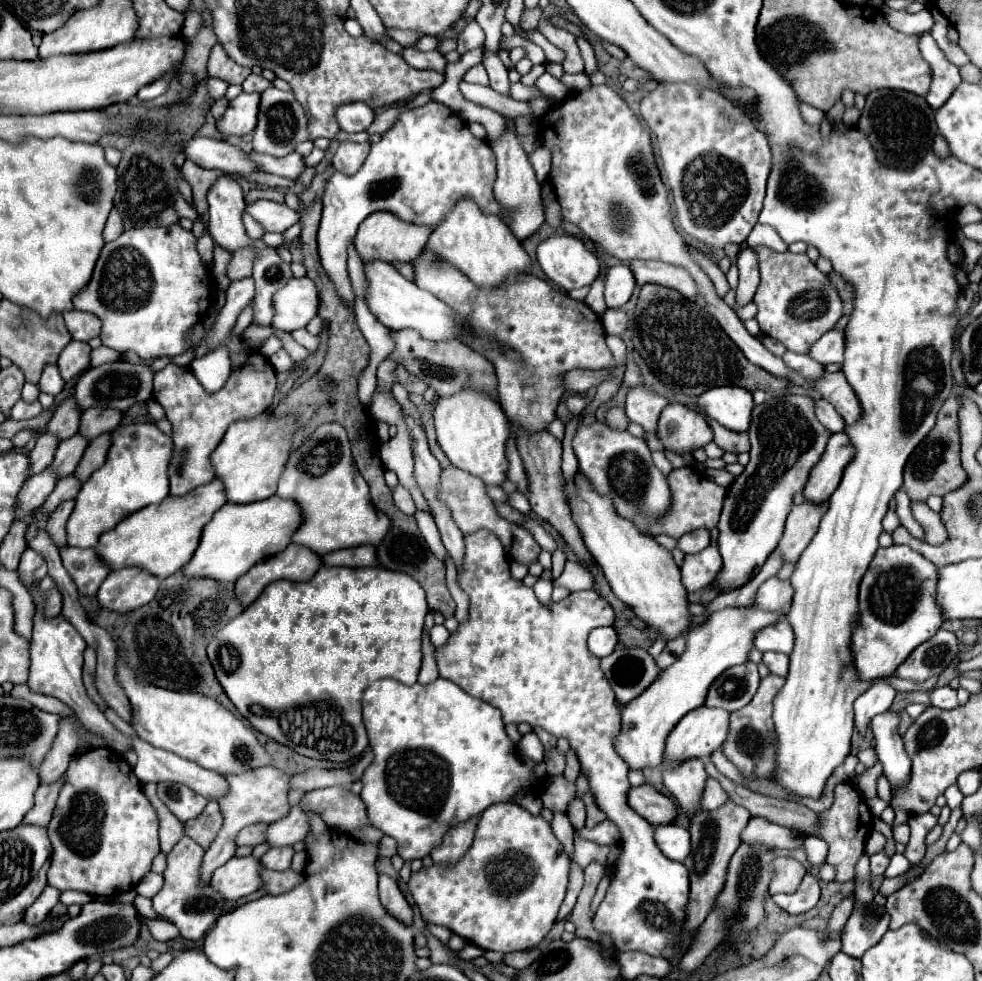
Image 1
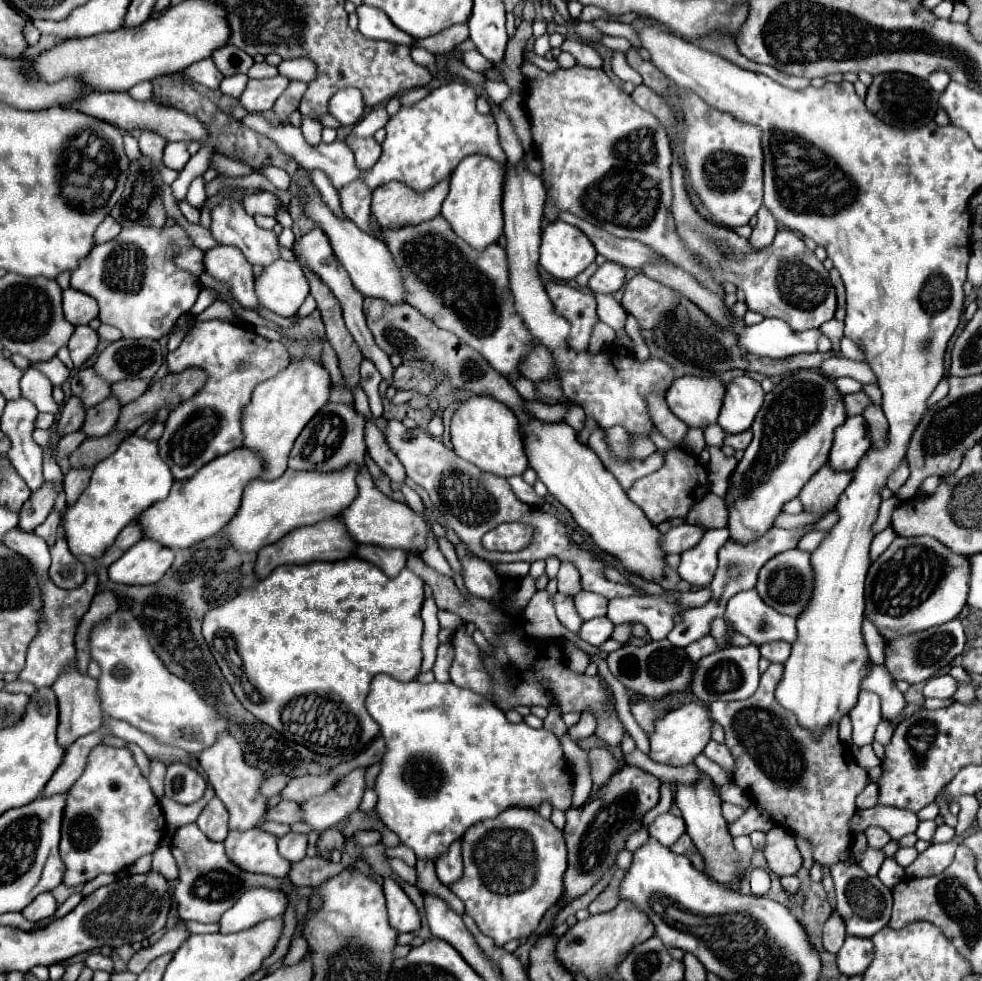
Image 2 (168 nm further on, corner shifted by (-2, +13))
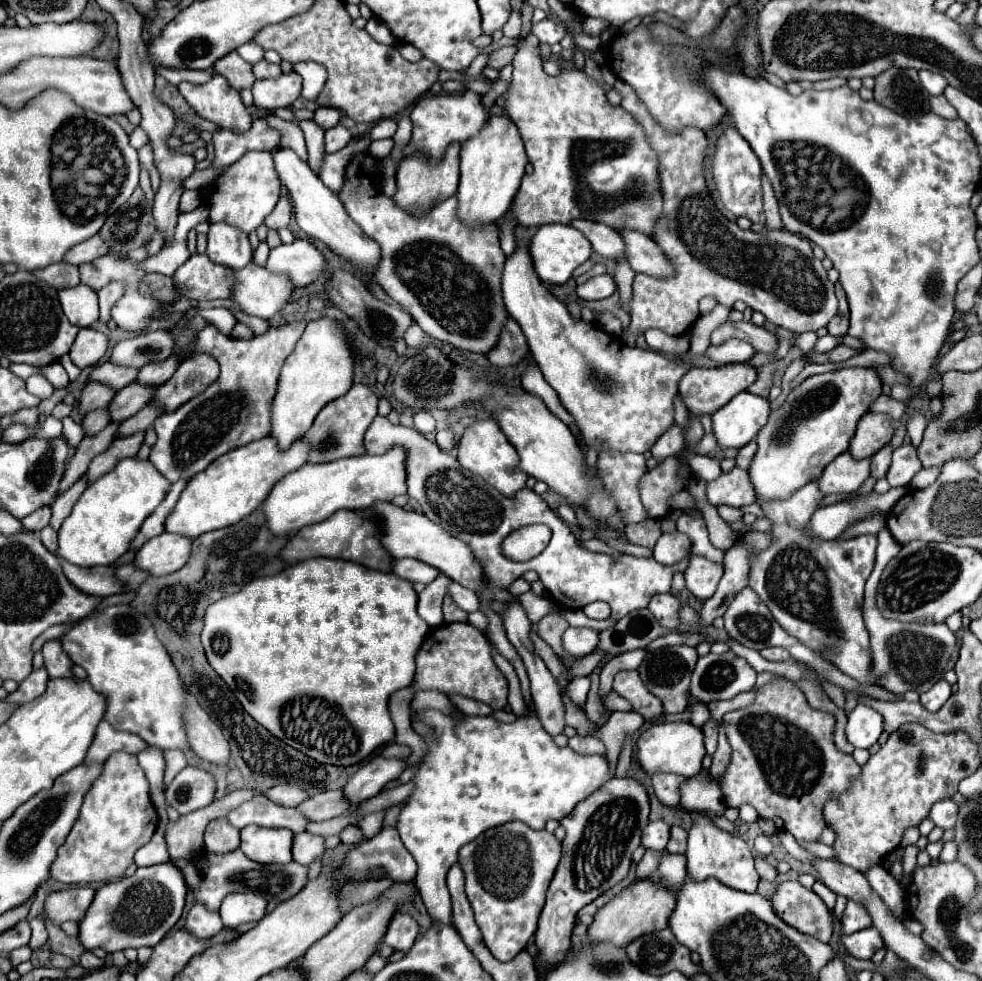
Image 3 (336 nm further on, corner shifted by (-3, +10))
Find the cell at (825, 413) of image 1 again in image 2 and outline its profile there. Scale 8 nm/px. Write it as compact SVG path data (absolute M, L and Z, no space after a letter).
M864 392L846 394L842 400L844 400L844 406L846 406L846 416L860 414L862 412L862 406L866 406L866 402L870 402L870 398Z

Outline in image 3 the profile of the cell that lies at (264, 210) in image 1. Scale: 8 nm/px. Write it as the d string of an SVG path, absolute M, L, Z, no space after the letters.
M247 153L239 161L227 167L217 181L201 197L201 203L209 209L209 223L229 223L243 233L255 231L263 219L275 209L281 193L281 181L275 173L271 153Z

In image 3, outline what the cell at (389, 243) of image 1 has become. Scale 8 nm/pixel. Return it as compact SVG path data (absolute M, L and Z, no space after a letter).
M451 143L445 151L445 157L439 163L431 163L429 157L425 157L423 153L413 153L405 157L405 161L401 161L397 169L397 193L393 199L405 211L421 215L427 213L431 205L437 205L439 201L455 195L457 187L459 187L459 143Z

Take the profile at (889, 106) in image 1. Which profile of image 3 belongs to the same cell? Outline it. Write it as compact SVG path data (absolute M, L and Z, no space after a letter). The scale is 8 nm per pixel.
M891 67L875 79L875 101L903 115L929 111L929 93L923 89L915 69Z

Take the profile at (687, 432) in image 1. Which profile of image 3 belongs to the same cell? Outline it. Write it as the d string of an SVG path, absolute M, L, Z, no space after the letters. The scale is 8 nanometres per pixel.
M731 363L731 365L721 365L715 369L693 367L679 381L679 393L691 413L695 413L695 415L715 413L719 407L723 407L727 401L731 401L731 397L745 391L755 379L757 379L757 369L749 363Z

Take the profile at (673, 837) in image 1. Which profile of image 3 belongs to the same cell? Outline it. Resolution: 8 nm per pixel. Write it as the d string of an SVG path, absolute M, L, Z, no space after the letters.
M653 821L643 829L643 839L641 845L645 849L655 849L663 851L669 841L669 825L665 821Z

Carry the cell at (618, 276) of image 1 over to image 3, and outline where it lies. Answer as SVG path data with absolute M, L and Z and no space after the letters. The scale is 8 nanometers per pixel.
M599 275L589 279L583 285L577 285L577 297L585 299L585 301L599 301L599 299L607 299L615 293L615 281L611 275Z

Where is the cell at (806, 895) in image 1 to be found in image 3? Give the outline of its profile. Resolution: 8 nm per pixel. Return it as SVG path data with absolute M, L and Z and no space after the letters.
M783 881L771 897L775 913L799 933L829 943L833 935L833 915L817 893L805 889L799 881Z

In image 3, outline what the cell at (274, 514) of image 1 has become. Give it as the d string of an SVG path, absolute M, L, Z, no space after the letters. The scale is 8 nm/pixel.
M391 447L383 455L357 455L331 463L305 463L301 469L285 475L263 503L267 525L273 533L299 531L305 525L325 521L339 509L367 509L375 503L389 503L393 497L407 493L405 449Z

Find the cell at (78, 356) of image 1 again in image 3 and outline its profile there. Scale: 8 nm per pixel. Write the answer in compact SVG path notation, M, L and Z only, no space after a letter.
M79 329L79 335L69 351L71 361L79 367L91 367L95 365L107 351L107 337L101 331L95 329Z

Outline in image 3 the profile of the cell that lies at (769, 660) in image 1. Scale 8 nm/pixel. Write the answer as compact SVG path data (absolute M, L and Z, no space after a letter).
M769 647L769 649L763 649L761 655L767 659L767 661L787 661L791 655L787 653L787 649L781 649L781 647Z

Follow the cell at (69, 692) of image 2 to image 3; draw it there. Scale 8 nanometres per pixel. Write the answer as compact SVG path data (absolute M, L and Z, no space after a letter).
M47 641L43 645L43 659L45 659L45 669L51 679L59 677L69 677L71 675L71 659L67 653L63 653L59 641Z

